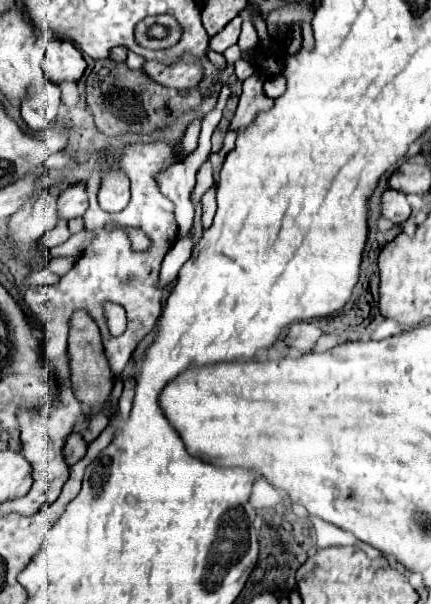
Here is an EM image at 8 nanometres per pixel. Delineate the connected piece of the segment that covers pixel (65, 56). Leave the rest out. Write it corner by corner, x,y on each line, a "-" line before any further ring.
52,38
42,68
46,72
46,78
54,84
60,84
62,80
76,82
82,76
86,62
70,40

